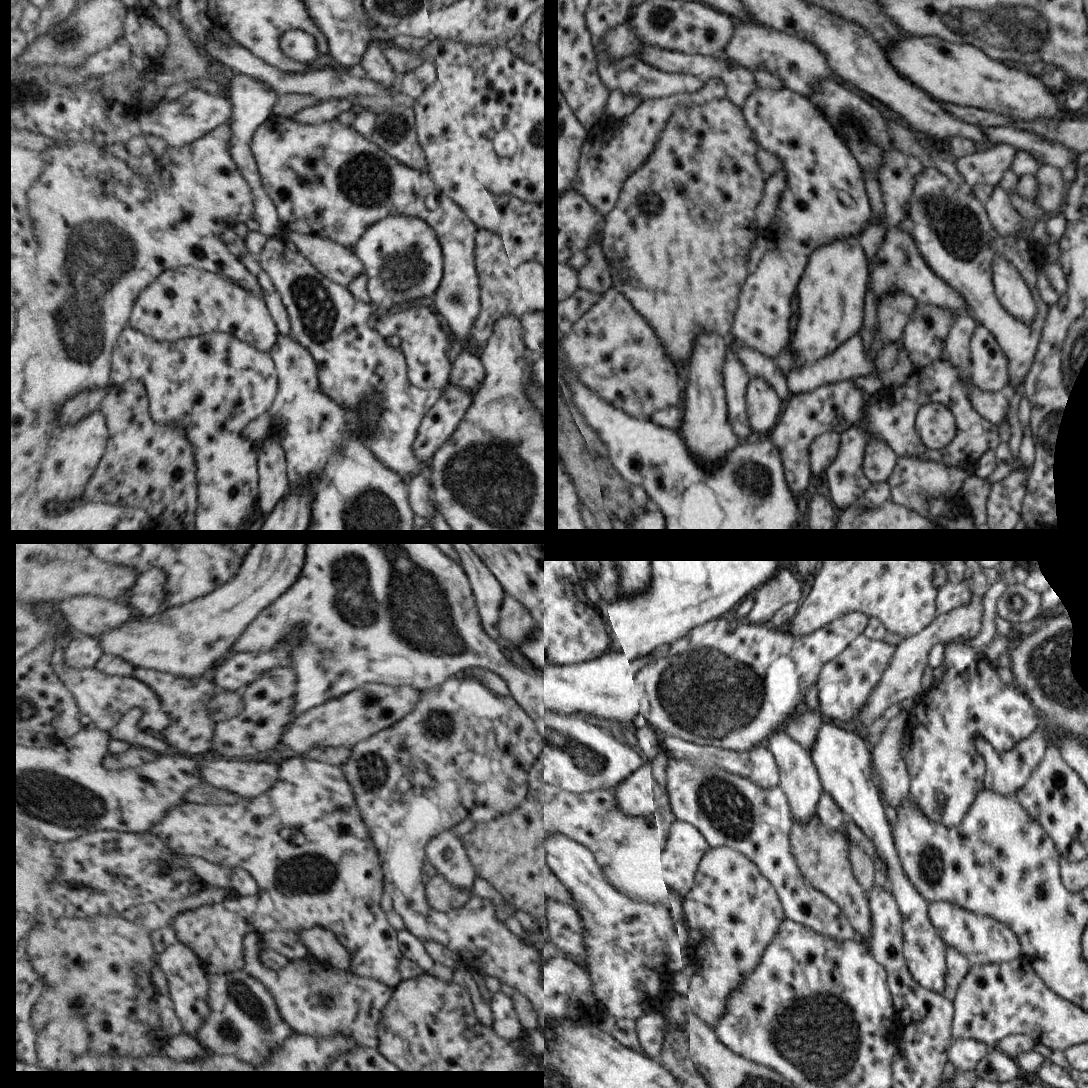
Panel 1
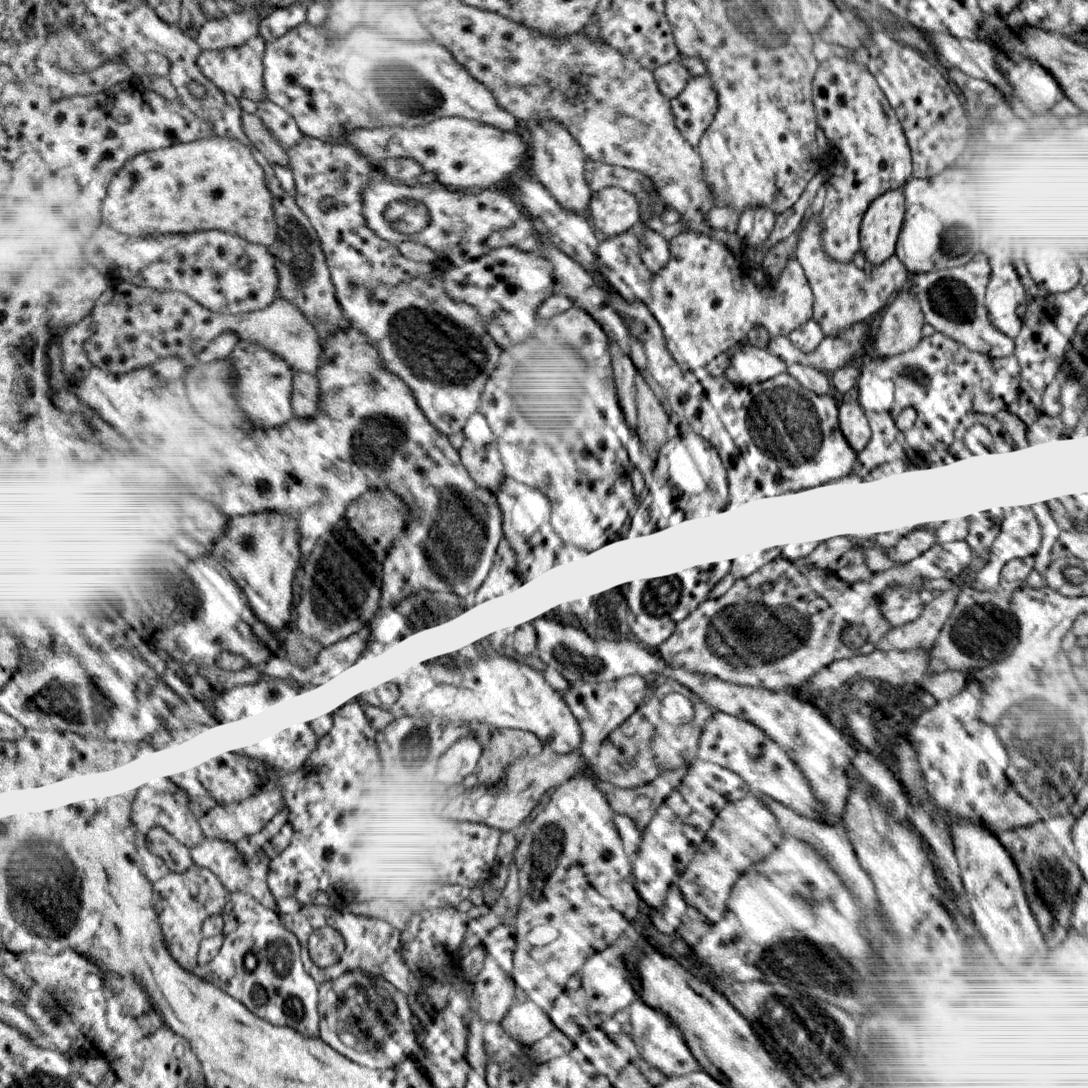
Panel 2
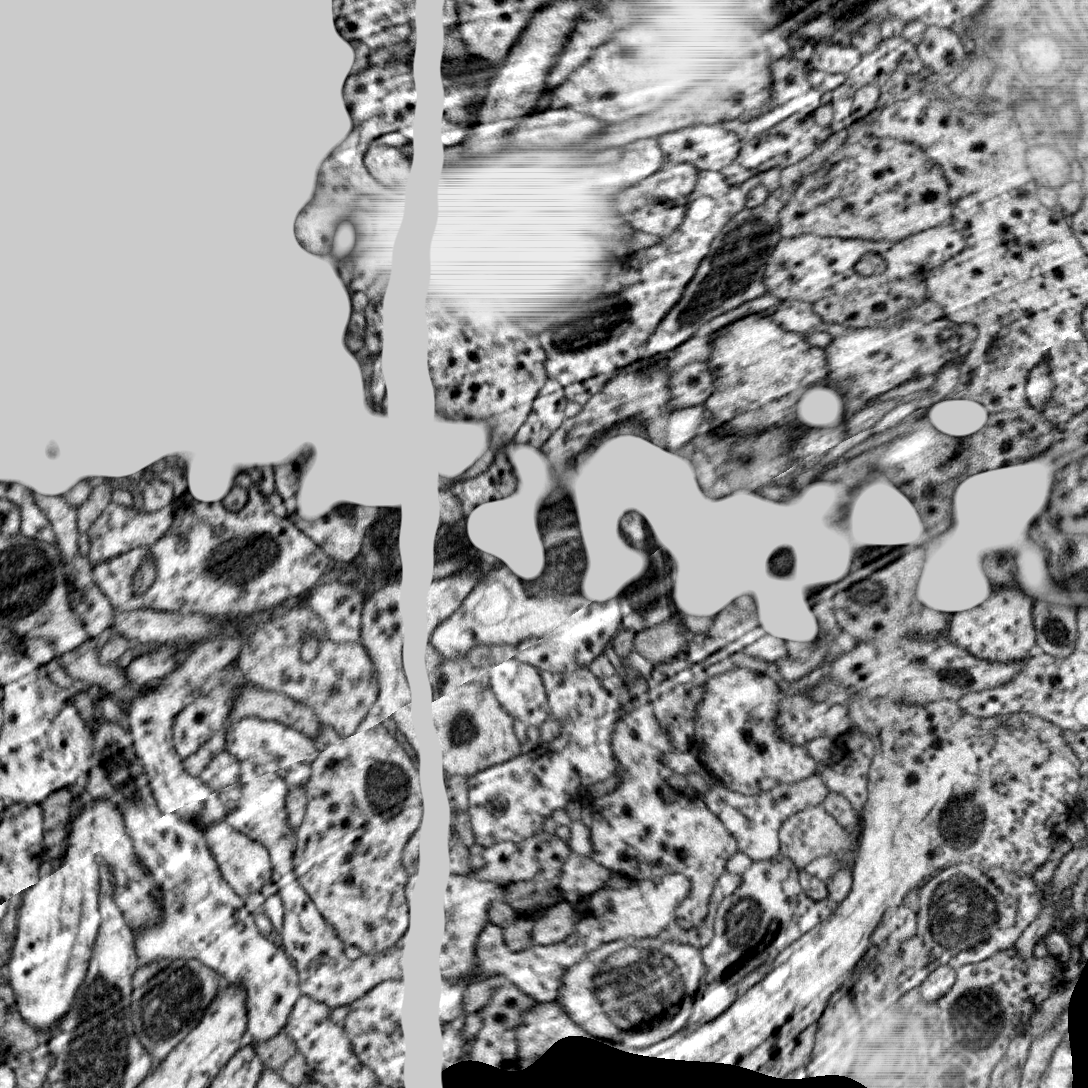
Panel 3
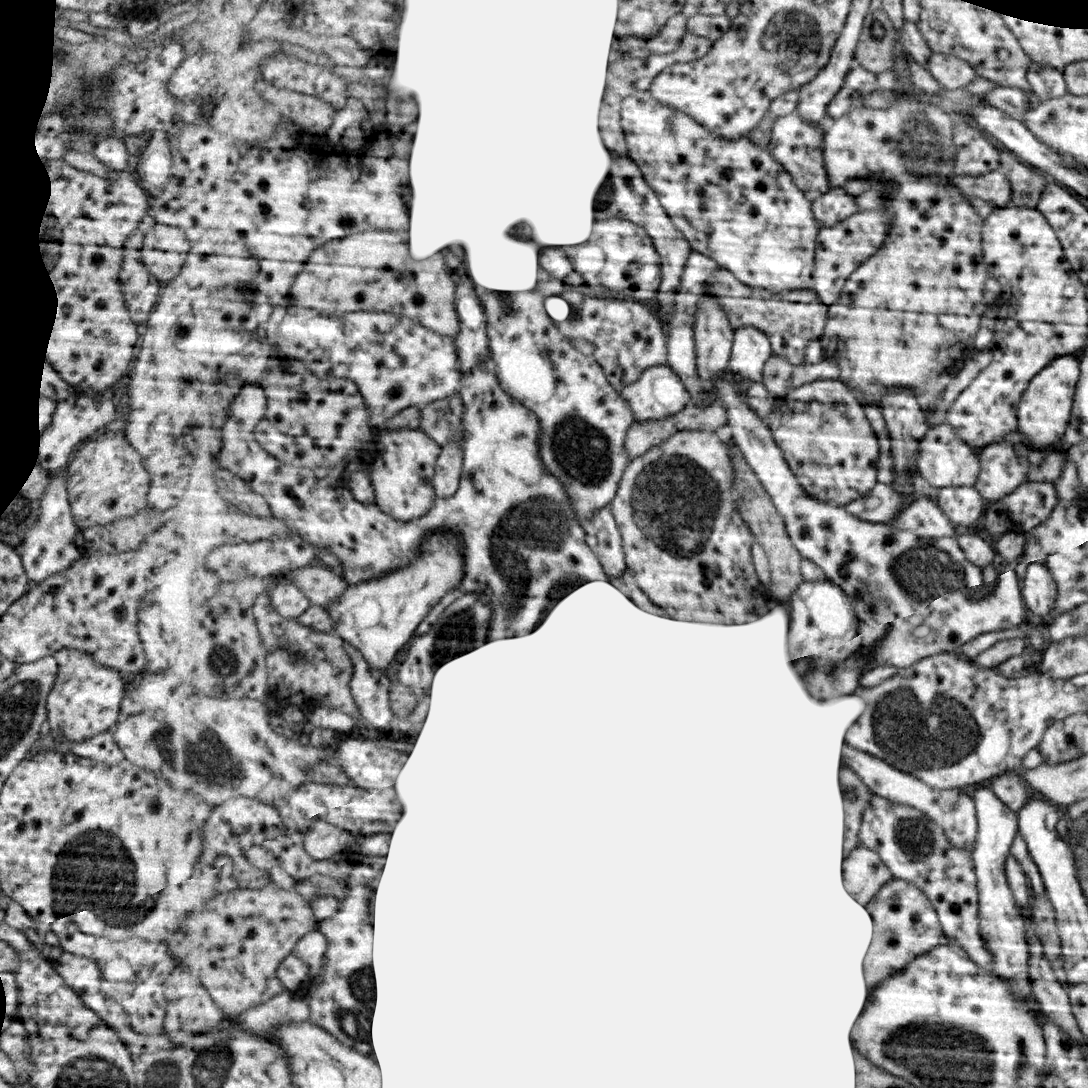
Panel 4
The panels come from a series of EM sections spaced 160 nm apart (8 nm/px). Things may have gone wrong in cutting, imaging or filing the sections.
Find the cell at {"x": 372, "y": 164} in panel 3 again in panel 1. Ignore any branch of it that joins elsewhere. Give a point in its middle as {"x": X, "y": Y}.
{"x": 531, "y": 281}

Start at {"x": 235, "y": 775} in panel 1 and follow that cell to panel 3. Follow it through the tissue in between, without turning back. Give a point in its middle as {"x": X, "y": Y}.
{"x": 736, "y": 744}

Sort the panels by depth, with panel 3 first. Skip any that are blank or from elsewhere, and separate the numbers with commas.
3, 2, 4, 1

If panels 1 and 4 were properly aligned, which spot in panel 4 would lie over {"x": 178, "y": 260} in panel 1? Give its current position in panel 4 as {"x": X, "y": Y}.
{"x": 376, "y": 229}

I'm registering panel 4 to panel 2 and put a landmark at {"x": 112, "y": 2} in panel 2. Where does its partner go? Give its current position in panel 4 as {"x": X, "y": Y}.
{"x": 304, "y": 82}

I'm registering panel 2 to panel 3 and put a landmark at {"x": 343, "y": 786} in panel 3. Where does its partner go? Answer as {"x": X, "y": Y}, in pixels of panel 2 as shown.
{"x": 589, "y": 830}

